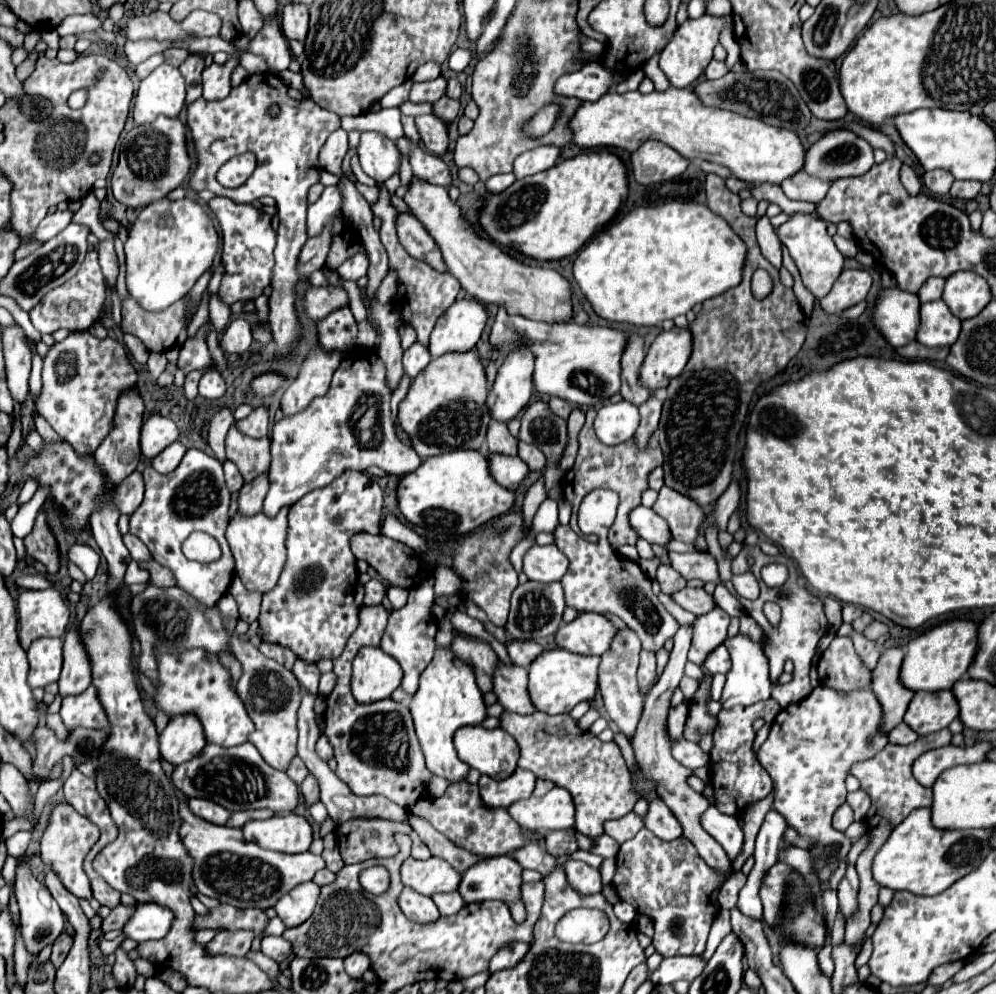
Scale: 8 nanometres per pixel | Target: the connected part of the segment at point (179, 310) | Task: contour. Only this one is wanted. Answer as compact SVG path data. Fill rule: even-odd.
M128 297L122 303L122 331L136 335L148 351L168 351L184 327L184 313L186 297L160 313L144 311L134 305L132 297Z

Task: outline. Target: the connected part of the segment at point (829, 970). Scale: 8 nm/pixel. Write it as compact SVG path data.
M827 943L818 952L818 963L820 965L820 971L824 973L828 978L832 978L834 972L834 962L831 958L832 945Z

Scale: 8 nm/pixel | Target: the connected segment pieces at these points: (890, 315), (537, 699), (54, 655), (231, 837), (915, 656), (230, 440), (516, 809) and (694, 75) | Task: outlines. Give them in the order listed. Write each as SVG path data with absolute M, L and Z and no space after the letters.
M886 289L878 293L874 321L882 335L894 345L902 347L916 339L920 327L920 299L914 293Z
M562 647L546 649L530 663L528 695L532 705L548 715L558 715L572 711L572 707L584 699L592 699L598 685L598 663L600 657L594 655L578 655Z
M44 637L34 641L34 645L30 645L28 649L28 661L28 685L32 689L56 683L62 669L62 639Z
M180 799L180 817L180 837L188 853L194 857L196 889L208 897L218 899L220 903L228 903L240 909L274 907L280 897L284 897L296 885L312 881L314 873L324 867L324 859L310 851L296 855L266 851L256 843L248 843L242 835L242 829L202 821L190 813L186 799Z
M956 619L938 625L924 635L912 639L906 645L906 657L902 661L900 677L912 691L940 691L950 689L958 679L962 679L974 659L978 647L978 625L968 619Z
M232 425L226 437L226 455L238 467L244 481L250 483L270 469L270 439L246 437Z
M554 787L540 799L530 797L526 801L516 801L508 807L508 813L518 825L534 831L574 827L574 801L562 787Z
M702 15L698 19L686 19L678 27L678 31L670 39L670 43L660 53L660 69L664 71L664 75L668 77L672 87L688 87L688 85L692 85L692 81L696 81L704 73L706 65L712 61L712 51L718 45L720 29L730 21L732 21L730 17L716 19L710 15Z

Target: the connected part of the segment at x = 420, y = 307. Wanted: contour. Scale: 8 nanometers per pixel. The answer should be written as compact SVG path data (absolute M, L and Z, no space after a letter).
M380 187L380 199L378 203L372 205L372 213L374 217L382 219L382 227L380 227L380 241L388 253L388 273L396 273L396 295L392 297L392 305L394 309L400 313L402 323L410 325L416 331L418 343L422 343L424 347L428 347L428 339L430 339L430 331L436 323L436 319L456 301L456 295L460 291L458 281L450 275L450 273L440 273L434 267L410 257L402 245L398 245L396 233L394 233L394 217L396 217L396 209L390 205L390 193L386 187Z

